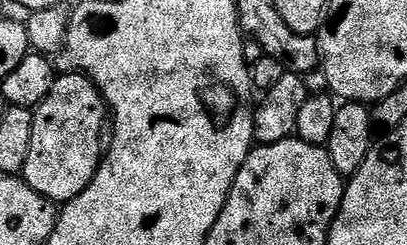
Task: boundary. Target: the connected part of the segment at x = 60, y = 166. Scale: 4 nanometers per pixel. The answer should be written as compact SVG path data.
M81 71L55 76L52 91L34 110L32 148L21 176L36 192L55 203L76 199L92 183L104 156L102 124L108 121L108 106L94 82Z

